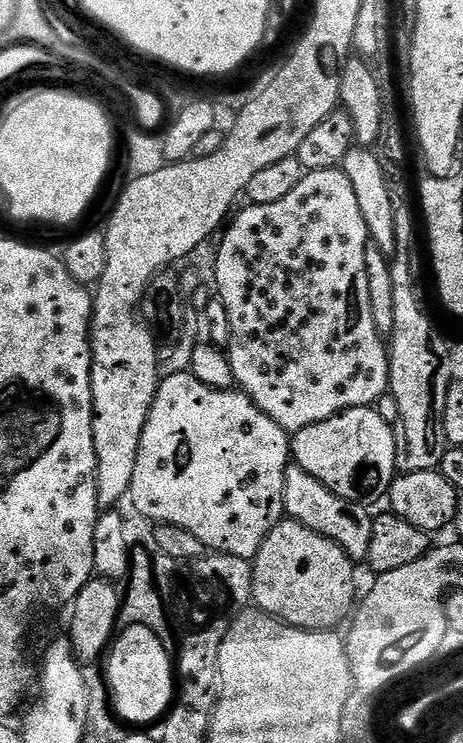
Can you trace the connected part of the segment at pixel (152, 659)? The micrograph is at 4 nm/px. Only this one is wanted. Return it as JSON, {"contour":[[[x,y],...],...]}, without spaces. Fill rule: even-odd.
{"contour":[[[146,626],[123,629],[113,639],[107,660],[113,710],[128,724],[152,724],[156,719],[157,723],[174,703],[174,660],[158,634]]]}

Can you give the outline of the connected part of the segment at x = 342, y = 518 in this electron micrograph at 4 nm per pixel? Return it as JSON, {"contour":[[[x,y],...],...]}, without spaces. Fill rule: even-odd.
{"contour":[[[289,466],[284,483],[284,510],[287,519],[296,520],[302,526],[330,538],[330,542],[338,542],[338,546],[342,546],[342,550],[346,550],[354,562],[367,561],[374,516],[368,513],[369,509],[365,505],[355,504],[334,494],[322,486],[318,478],[310,478],[306,470]]]}

